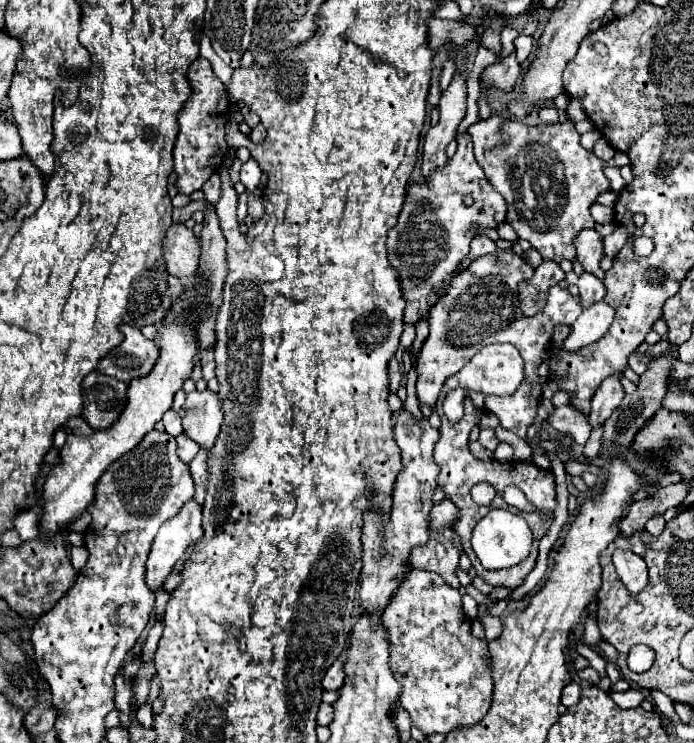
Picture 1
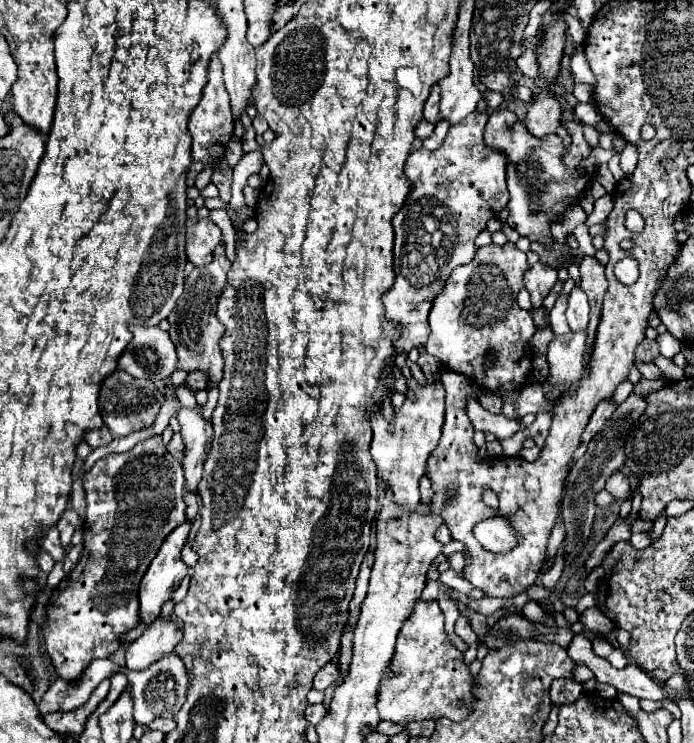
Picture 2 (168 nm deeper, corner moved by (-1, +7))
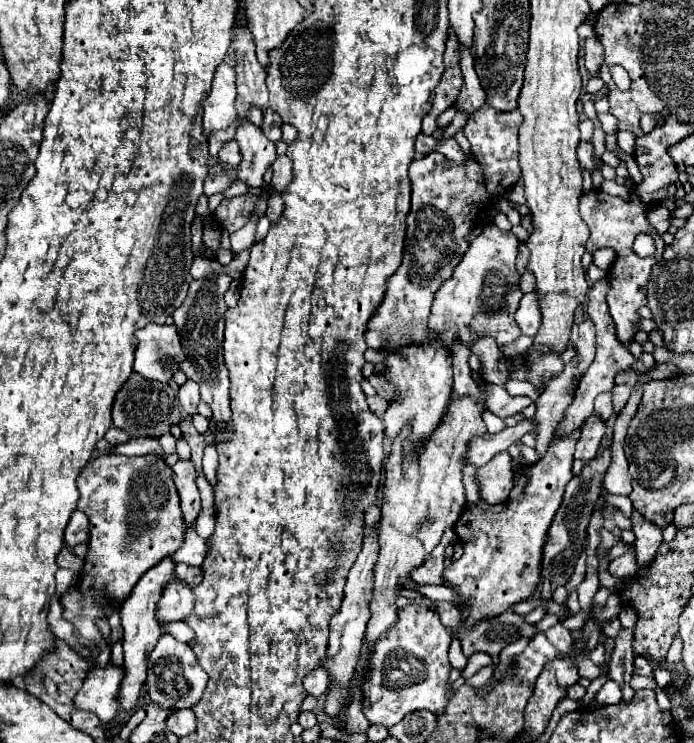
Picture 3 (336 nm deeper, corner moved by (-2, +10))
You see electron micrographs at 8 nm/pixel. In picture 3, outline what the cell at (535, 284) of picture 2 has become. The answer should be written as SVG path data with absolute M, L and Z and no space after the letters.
M536 292L524 294L520 300L520 308L516 310L516 322L526 336L536 336L540 322L542 322L542 312L540 312L540 298Z

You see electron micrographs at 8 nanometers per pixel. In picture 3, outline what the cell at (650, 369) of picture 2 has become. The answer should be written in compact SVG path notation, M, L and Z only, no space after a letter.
M602 278L598 282L594 282L588 290L588 316L594 320L596 324L596 358L594 362L590 364L590 368L586 370L586 374L580 378L580 384L578 384L578 392L576 392L576 398L572 402L572 406L566 410L564 414L564 422L560 422L560 432L556 432L556 436L560 434L570 434L572 430L580 428L582 422L586 418L592 416L592 410L594 410L594 400L598 394L602 392L610 392L614 388L614 378L618 372L630 368L636 358L616 340L614 336L614 322L612 322L612 316L608 314L608 306L606 306L606 294L610 290L610 284L608 284L608 278Z

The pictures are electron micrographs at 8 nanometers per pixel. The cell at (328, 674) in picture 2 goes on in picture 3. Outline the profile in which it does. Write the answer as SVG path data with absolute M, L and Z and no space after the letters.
M318 666L316 670L312 670L304 678L304 688L308 690L308 694L312 694L316 698L322 698L328 692L328 686L330 686L330 674L322 666Z

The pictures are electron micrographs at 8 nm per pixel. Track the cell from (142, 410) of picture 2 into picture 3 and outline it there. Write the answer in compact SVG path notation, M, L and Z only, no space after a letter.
M136 372L130 374L130 378L118 390L112 404L112 424L124 432L130 432L134 438L138 436L160 438L162 434L170 432L170 426L178 424L180 418L182 418L182 412L178 406L176 388L172 384L146 380Z

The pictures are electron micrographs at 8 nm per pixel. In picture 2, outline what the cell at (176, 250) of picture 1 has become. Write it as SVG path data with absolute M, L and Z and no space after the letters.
M209 217L187 219L187 259L193 265L207 265L221 241L221 229Z

